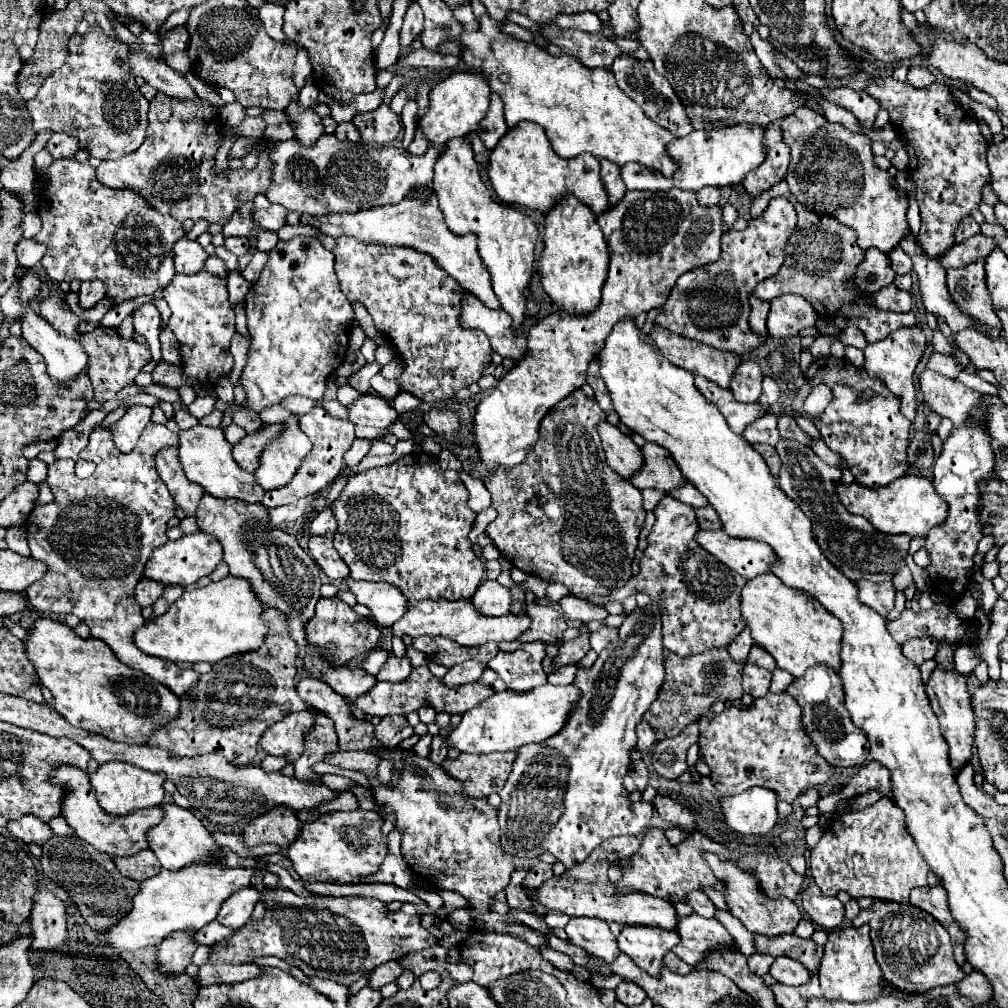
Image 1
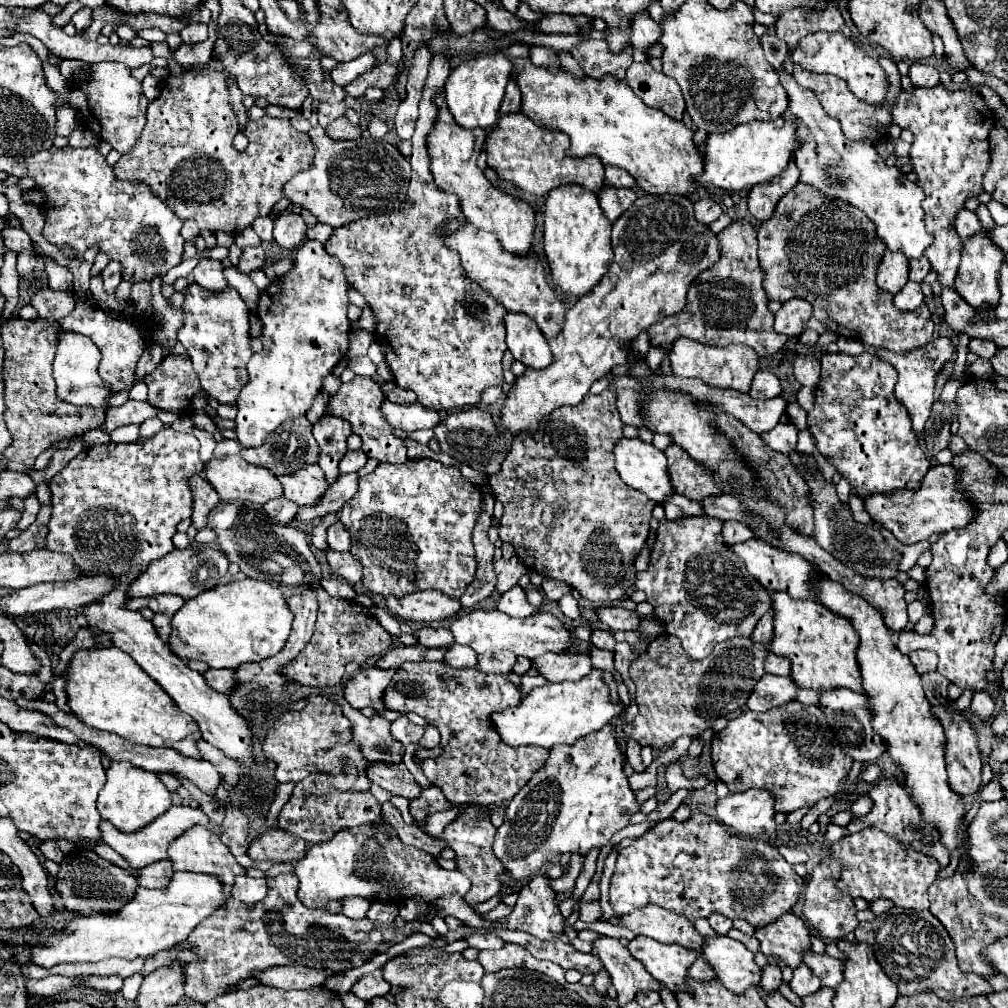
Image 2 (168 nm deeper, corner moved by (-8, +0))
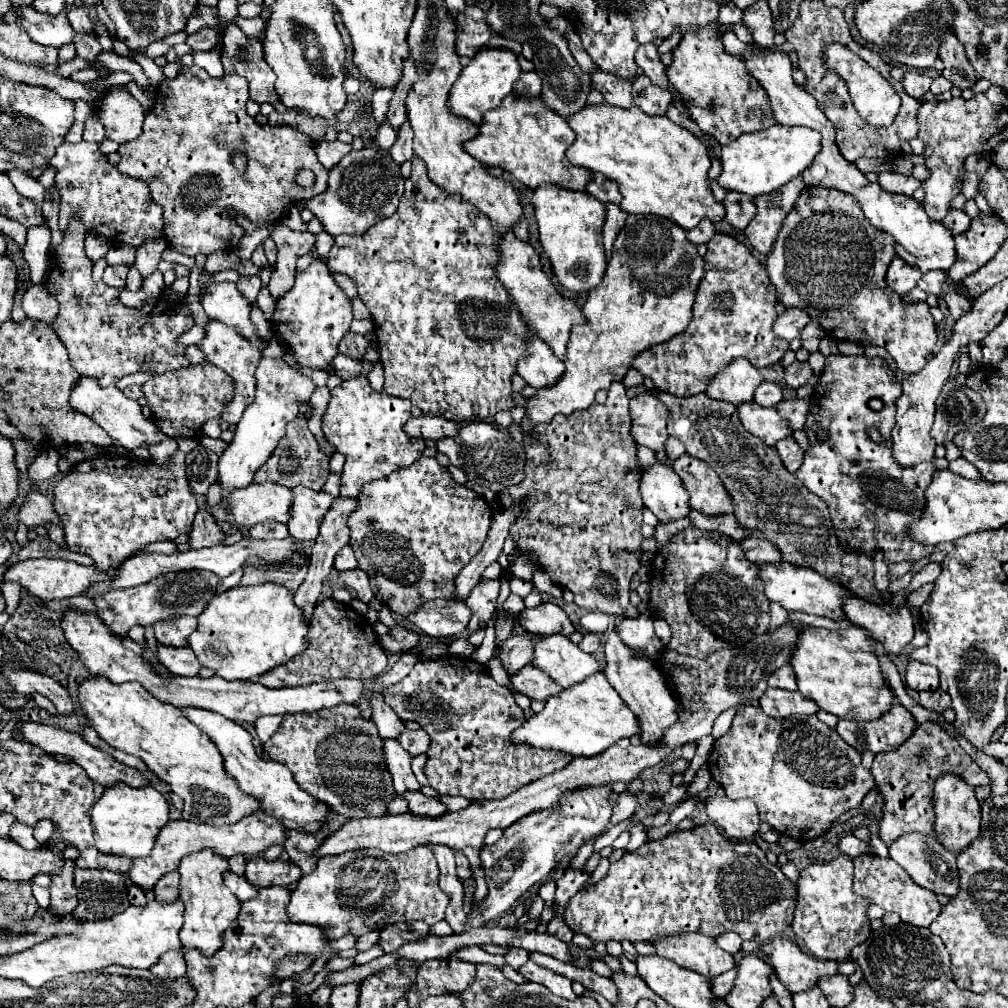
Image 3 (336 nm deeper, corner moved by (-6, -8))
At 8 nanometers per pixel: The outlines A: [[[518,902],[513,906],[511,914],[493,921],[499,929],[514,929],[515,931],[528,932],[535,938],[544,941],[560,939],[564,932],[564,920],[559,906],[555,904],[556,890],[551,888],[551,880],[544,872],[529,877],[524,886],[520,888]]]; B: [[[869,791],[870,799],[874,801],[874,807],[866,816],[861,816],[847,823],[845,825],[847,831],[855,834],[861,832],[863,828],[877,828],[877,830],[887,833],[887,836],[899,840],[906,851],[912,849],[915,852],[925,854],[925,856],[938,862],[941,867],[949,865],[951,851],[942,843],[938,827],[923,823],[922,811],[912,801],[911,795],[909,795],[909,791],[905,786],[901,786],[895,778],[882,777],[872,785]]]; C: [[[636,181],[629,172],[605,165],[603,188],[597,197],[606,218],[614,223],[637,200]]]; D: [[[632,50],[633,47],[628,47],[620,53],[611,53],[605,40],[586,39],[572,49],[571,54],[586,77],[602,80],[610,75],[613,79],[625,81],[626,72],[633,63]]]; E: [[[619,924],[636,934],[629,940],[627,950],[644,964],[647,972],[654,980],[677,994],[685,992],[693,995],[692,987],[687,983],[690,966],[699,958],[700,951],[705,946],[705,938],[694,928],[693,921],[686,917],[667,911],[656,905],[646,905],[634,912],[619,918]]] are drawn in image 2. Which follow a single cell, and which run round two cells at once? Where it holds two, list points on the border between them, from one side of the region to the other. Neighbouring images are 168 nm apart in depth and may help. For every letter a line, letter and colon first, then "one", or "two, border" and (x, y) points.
A: one
B: one
C: two, border (603, 187), (630, 187), (633, 190)
D: one
E: two, border (636, 935), (647, 935), (662, 943), (677, 943), (687, 949), (695, 949), (699, 952)

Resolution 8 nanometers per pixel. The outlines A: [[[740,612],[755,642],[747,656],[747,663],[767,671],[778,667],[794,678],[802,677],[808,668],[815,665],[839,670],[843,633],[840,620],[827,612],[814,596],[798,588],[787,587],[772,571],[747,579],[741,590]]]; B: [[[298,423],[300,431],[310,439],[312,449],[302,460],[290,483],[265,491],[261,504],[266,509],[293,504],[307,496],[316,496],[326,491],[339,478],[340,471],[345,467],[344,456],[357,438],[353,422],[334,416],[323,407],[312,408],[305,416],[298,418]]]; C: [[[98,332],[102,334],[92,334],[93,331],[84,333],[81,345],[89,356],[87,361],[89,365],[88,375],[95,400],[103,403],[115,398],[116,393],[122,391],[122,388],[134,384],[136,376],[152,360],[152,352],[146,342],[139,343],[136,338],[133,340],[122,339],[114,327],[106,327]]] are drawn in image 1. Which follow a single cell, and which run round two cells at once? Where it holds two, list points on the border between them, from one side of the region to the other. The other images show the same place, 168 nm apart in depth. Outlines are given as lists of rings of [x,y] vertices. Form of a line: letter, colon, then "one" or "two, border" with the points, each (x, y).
A: two, border (755, 642), (757, 645), (761, 645), (773, 657), (774, 663), (777, 666)
B: one
C: one

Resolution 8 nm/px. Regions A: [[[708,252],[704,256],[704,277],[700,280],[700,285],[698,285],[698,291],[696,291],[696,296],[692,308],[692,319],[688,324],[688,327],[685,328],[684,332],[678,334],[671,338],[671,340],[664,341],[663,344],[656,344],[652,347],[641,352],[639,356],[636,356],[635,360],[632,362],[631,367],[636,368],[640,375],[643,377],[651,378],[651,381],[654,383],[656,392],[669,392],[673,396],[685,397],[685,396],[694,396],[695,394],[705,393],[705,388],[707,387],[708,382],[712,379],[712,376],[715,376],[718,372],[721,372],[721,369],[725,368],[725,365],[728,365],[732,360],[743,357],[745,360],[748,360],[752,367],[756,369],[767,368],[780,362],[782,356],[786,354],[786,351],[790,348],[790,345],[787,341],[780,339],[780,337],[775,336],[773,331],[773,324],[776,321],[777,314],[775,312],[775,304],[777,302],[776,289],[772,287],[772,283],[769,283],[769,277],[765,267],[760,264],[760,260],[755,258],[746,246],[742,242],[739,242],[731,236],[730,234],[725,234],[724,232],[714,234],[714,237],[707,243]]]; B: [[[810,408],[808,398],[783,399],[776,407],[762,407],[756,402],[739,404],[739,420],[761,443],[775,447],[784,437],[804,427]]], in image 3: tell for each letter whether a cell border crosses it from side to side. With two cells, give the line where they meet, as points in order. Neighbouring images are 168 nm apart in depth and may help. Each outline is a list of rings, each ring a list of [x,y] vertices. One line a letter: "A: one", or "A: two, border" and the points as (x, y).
A: one
B: two, border (775, 407), (779, 416), (792, 432)

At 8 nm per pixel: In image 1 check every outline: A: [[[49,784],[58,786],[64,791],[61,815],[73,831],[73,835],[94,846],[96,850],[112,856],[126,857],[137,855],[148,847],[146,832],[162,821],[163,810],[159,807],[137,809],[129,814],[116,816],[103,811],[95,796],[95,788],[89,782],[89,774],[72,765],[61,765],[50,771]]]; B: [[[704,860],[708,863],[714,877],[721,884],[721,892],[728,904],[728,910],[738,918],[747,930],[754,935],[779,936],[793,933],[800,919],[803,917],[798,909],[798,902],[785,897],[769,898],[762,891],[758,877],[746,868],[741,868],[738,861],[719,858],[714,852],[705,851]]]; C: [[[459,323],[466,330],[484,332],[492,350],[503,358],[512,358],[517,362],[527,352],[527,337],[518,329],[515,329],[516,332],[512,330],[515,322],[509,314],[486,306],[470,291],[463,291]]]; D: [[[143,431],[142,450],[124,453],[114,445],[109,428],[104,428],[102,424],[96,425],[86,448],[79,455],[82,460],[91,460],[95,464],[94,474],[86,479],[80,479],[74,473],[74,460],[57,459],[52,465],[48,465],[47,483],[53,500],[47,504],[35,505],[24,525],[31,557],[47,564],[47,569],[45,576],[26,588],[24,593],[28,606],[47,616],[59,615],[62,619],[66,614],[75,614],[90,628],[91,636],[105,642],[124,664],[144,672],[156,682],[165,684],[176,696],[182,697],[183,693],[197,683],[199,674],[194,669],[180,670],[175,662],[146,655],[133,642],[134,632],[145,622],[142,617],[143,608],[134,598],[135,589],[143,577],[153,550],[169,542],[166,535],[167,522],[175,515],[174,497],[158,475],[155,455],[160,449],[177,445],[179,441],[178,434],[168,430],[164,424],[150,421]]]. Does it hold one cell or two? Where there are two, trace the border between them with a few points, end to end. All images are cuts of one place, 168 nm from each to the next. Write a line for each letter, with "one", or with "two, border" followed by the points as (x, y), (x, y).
A: one
B: one
C: one
D: one

